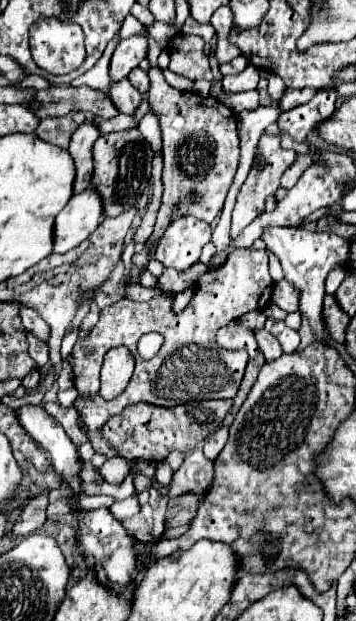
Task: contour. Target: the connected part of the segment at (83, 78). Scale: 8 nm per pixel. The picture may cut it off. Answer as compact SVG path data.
M119 32L116 33L114 38L106 46L100 61L90 69L86 71L84 75L80 75L78 79L74 79L70 85L78 87L78 85L88 85L92 89L104 89L104 93L108 93L108 83L110 83L110 77L108 77L108 65L110 65L110 59L112 54L119 43Z

